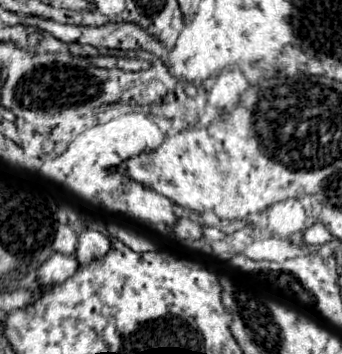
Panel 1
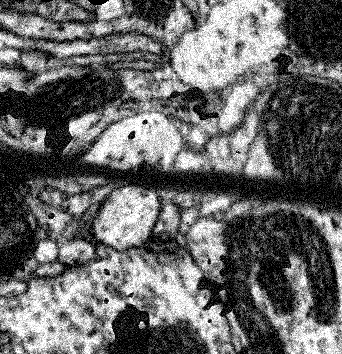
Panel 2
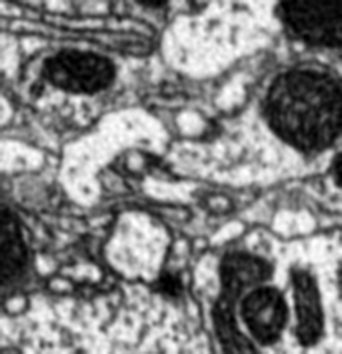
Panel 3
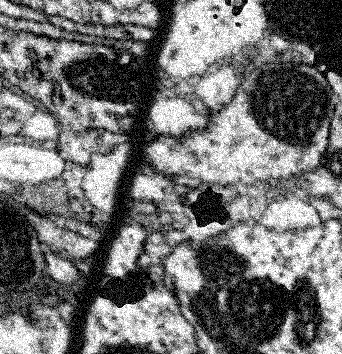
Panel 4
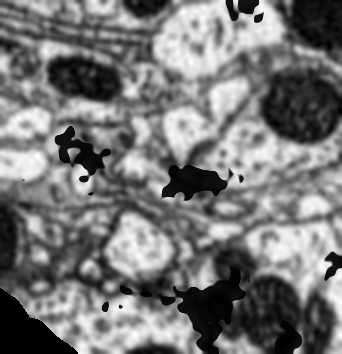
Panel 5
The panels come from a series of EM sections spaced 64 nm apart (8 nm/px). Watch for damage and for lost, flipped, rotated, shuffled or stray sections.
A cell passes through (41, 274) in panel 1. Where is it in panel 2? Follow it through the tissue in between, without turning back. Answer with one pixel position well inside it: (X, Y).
(51, 270)

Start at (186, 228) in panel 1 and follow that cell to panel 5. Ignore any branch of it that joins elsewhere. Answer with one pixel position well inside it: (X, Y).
(223, 208)

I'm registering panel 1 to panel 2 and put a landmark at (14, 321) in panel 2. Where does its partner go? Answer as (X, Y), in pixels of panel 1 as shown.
(26, 336)

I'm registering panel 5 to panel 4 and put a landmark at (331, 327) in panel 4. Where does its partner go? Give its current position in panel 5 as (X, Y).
(340, 333)

